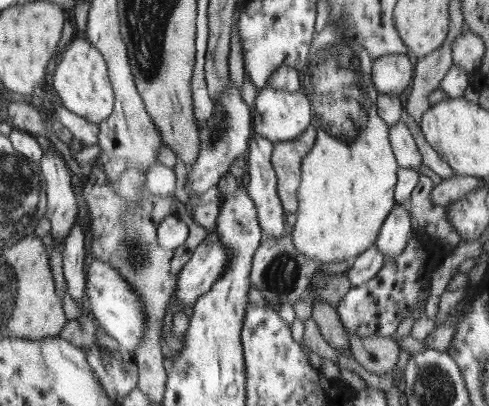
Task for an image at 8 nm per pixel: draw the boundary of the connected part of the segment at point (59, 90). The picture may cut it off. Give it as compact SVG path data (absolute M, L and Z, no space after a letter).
M75 35L67 50L60 54L50 78L50 84L53 85L64 111L77 114L96 124L110 117L114 108L114 92L102 55L90 41L82 40L82 35Z

